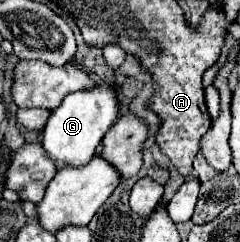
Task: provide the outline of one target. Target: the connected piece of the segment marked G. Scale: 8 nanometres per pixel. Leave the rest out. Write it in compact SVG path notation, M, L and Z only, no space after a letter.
M100 82L90 90L82 90L82 92L74 92L70 96L66 96L62 100L62 104L50 114L50 118L44 124L42 134L40 134L40 142L42 142L42 148L48 154L48 158L52 162L56 162L56 166L80 168L80 166L88 164L92 160L92 156L96 154L96 148L102 142L104 134L116 120L118 104L120 104L120 100L118 100L116 88L106 82Z

